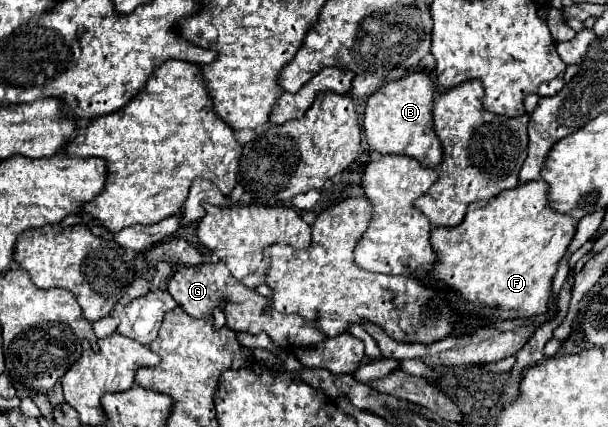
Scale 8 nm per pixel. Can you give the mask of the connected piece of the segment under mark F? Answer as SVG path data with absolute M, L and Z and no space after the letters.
M542 179L538 181L530 181L524 185L518 185L516 189L510 191L502 191L496 197L492 197L490 201L474 201L468 205L466 217L460 225L456 227L436 227L432 229L432 247L438 253L438 261L436 265L432 265L429 276L432 282L441 284L451 291L451 302L463 316L485 317L491 321L516 319L516 317L532 317L532 315L542 315L548 311L548 299L552 295L552 277L558 271L558 265L562 261L562 257L568 251L568 245L572 241L576 233L576 221L572 217L566 217L564 213L554 213L554 209L550 209L550 201L546 201L546 183Z

